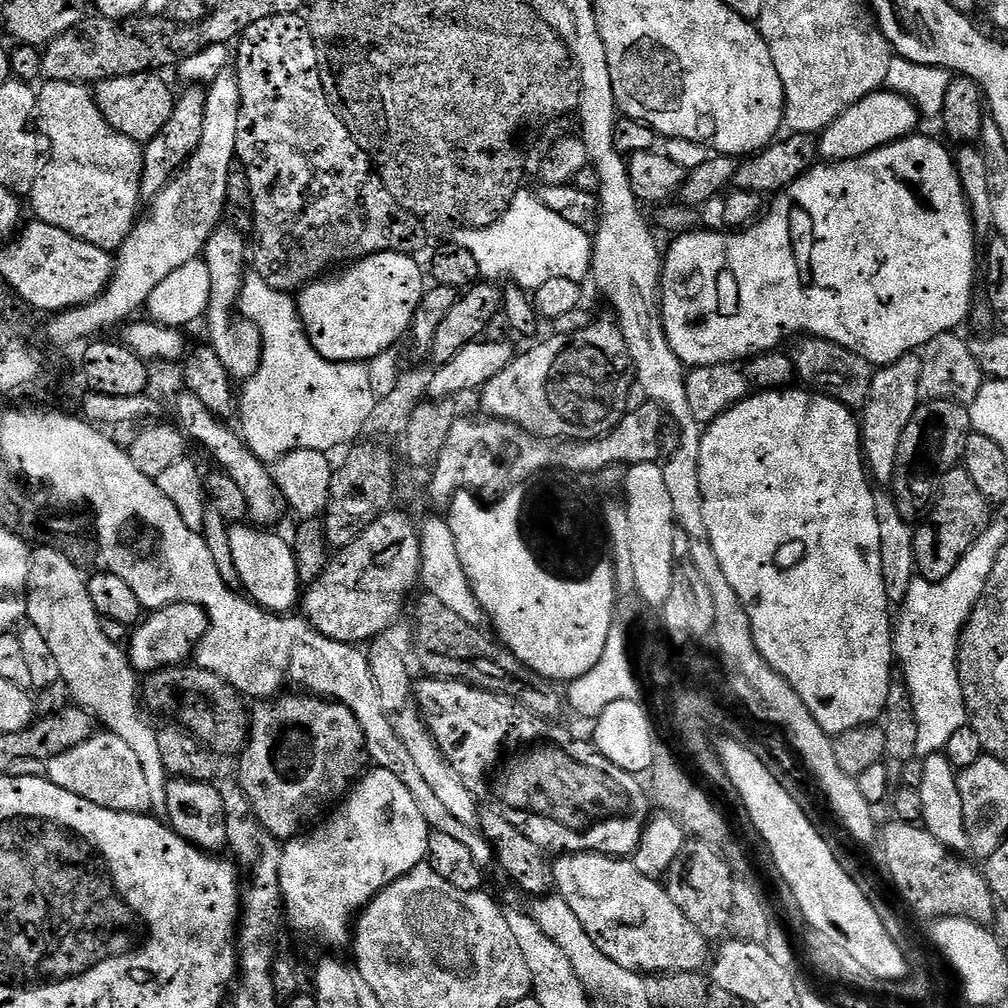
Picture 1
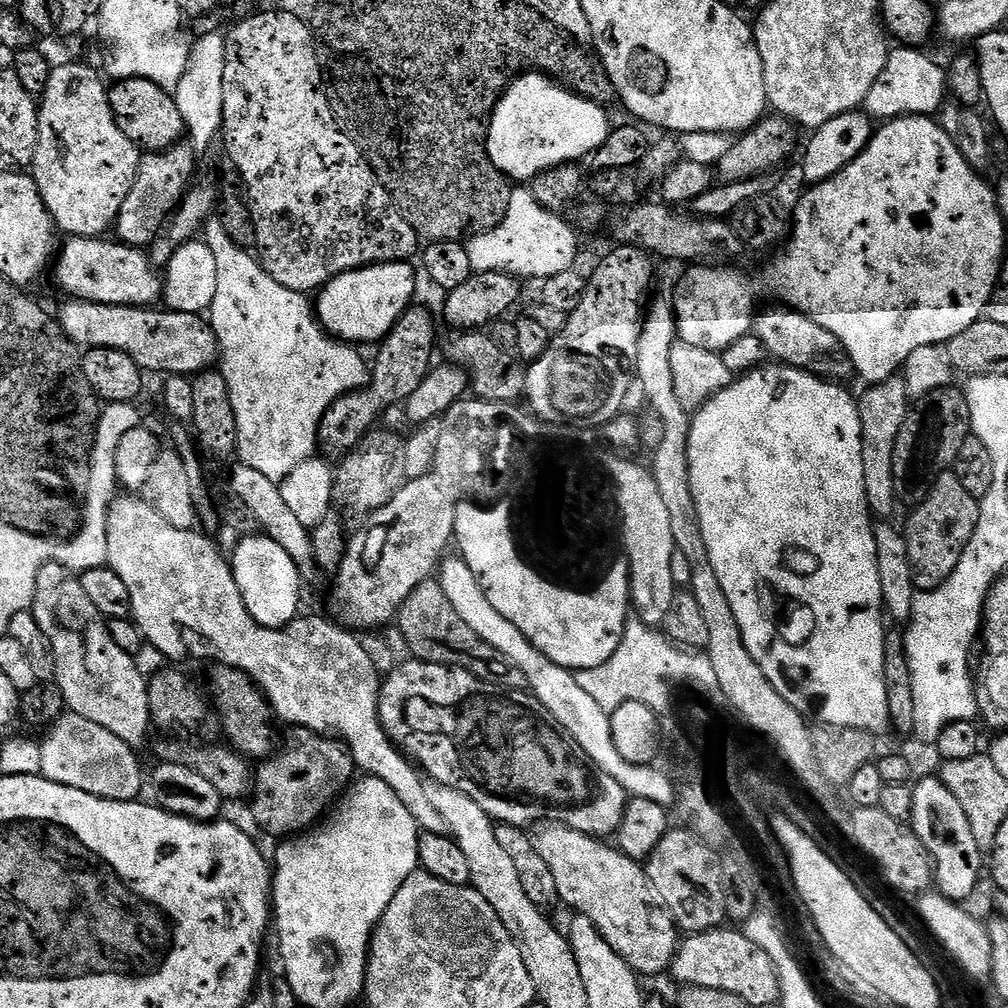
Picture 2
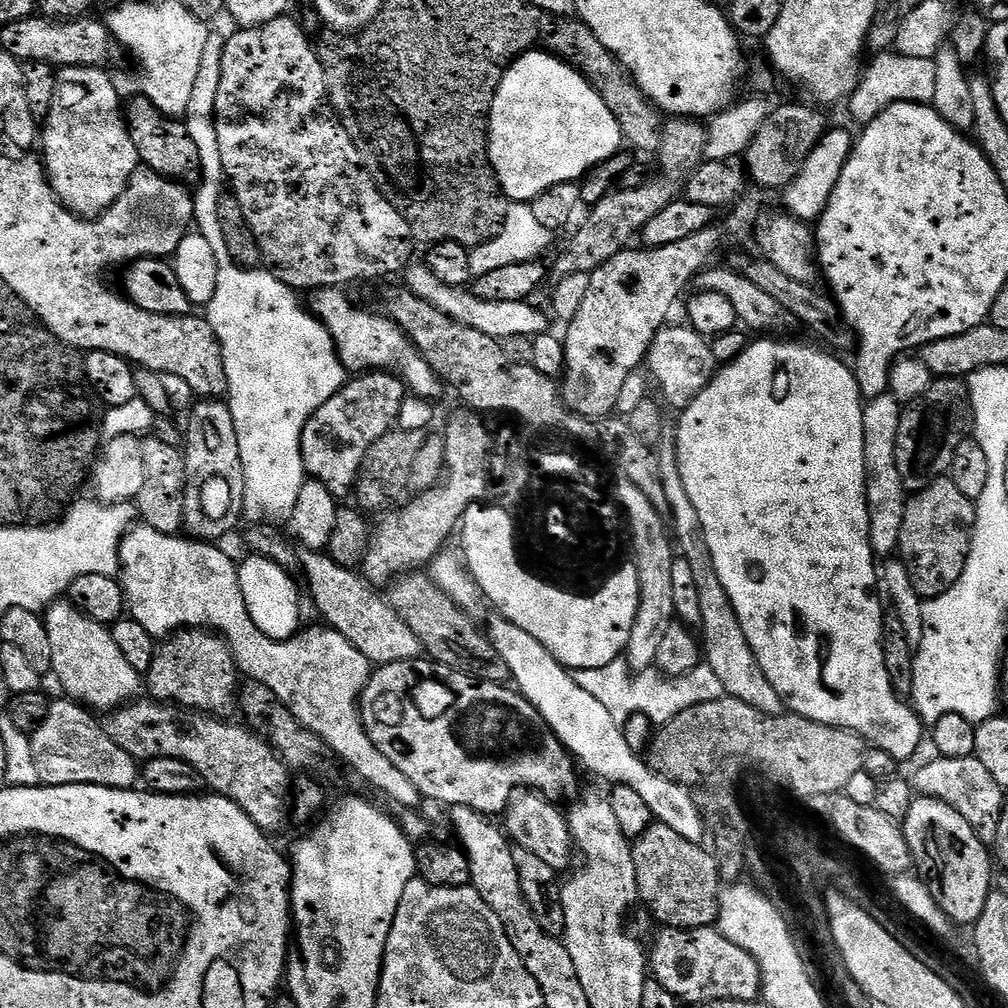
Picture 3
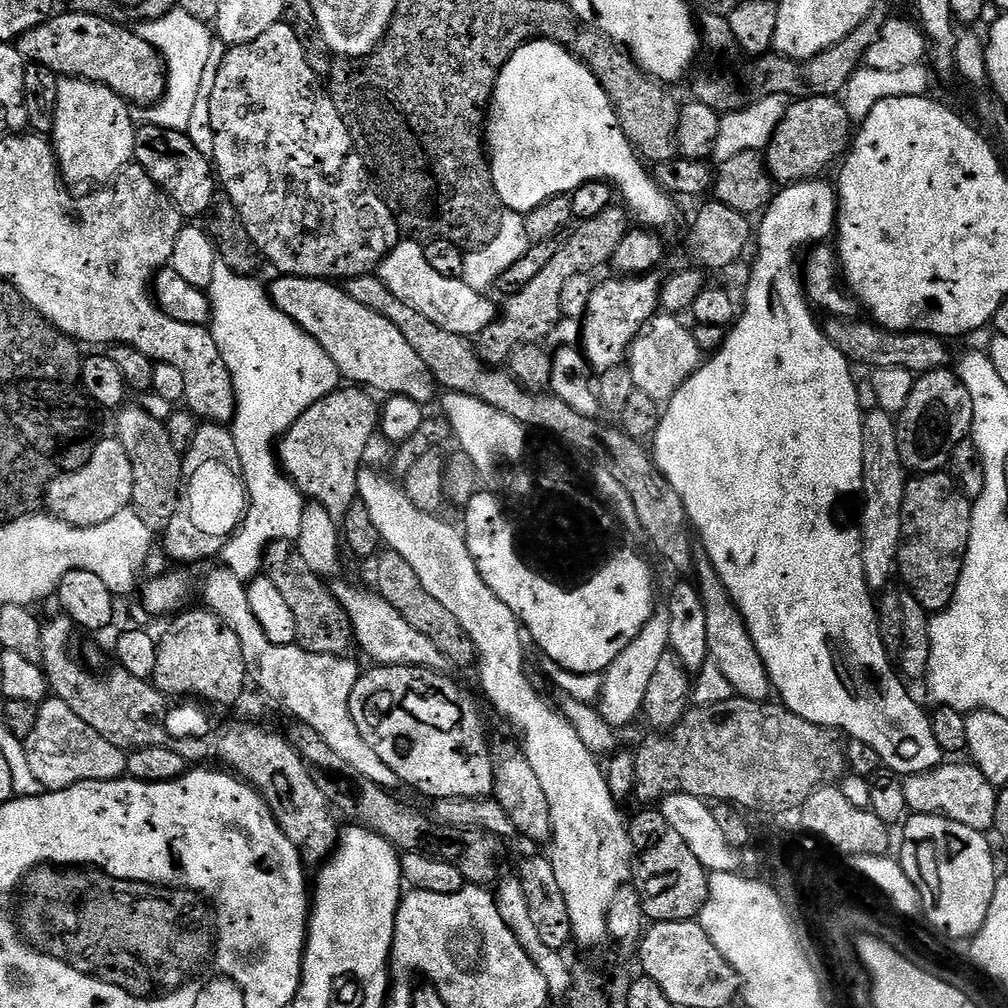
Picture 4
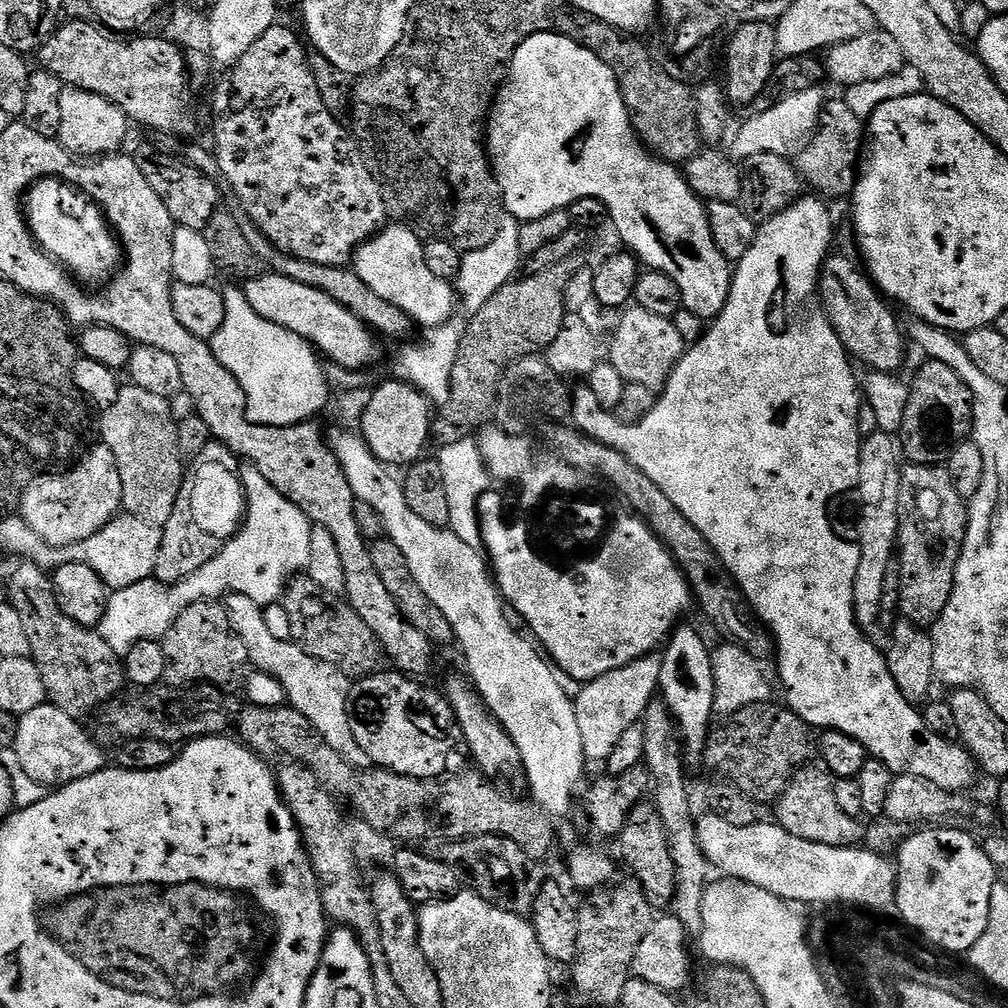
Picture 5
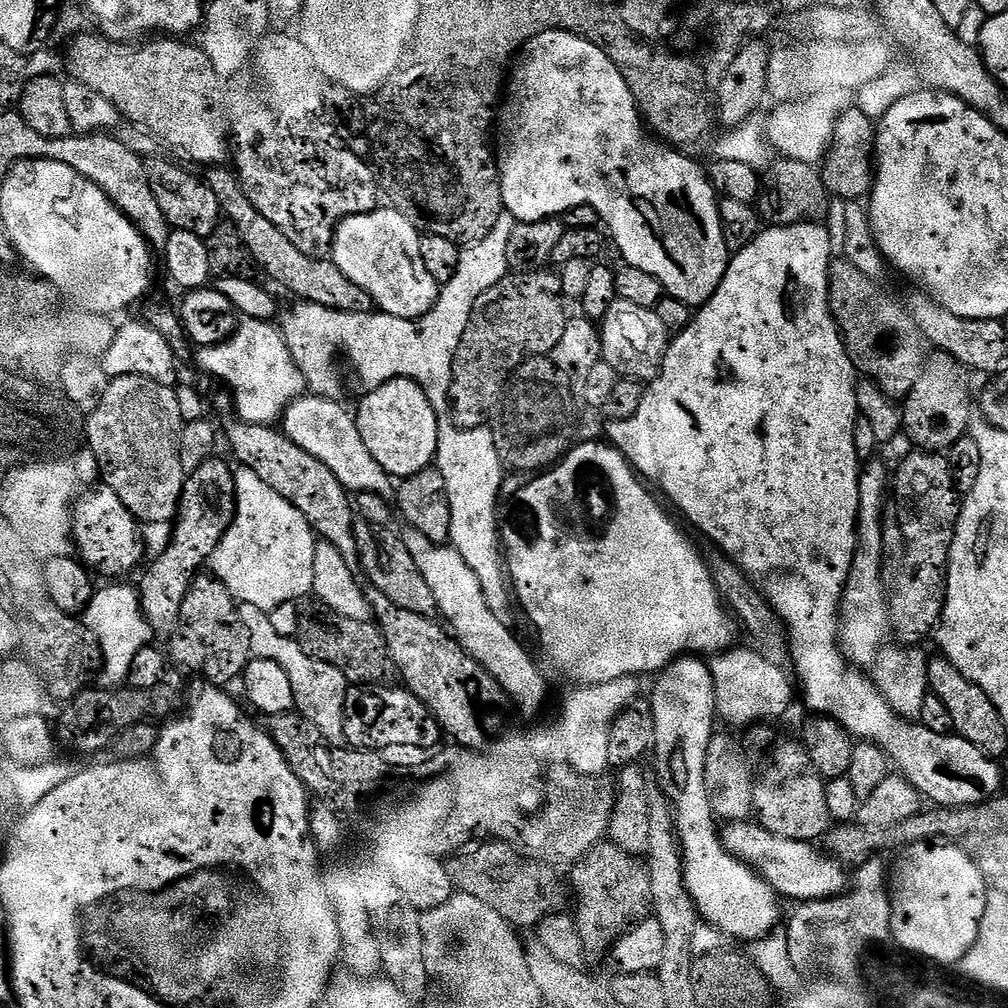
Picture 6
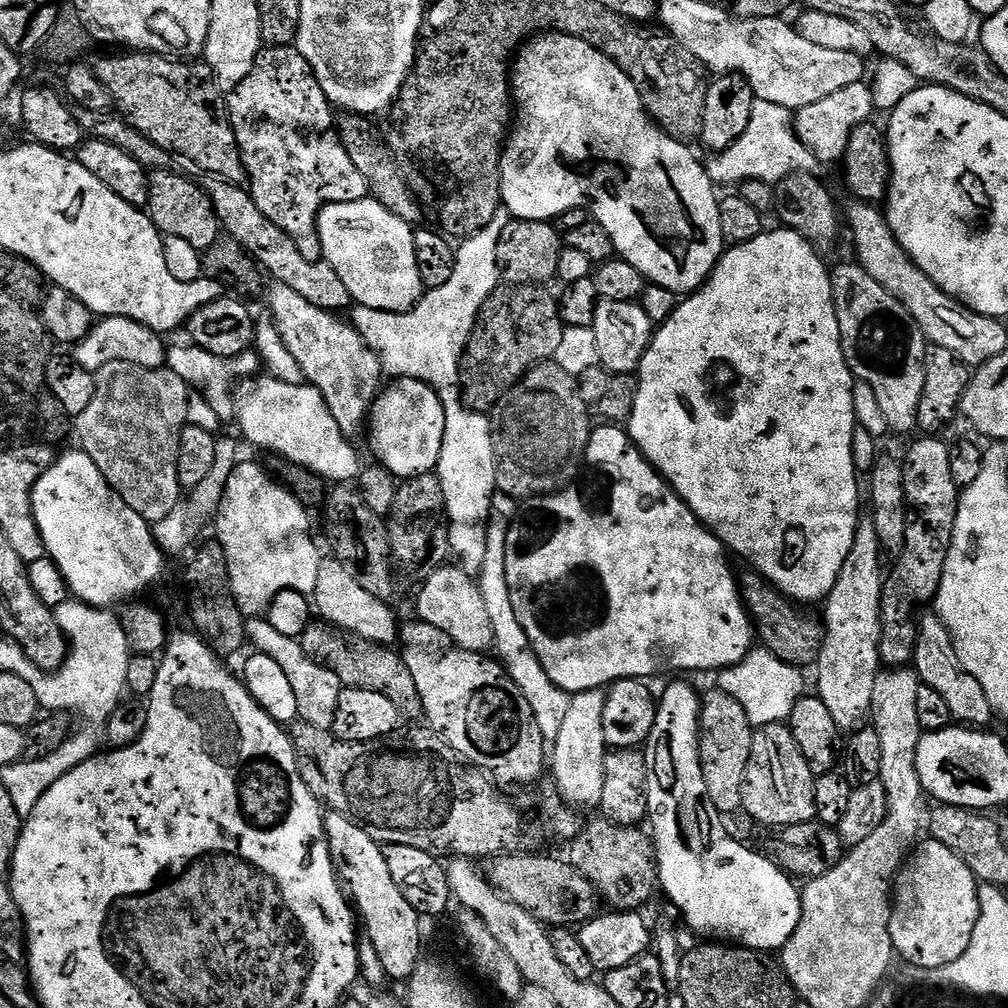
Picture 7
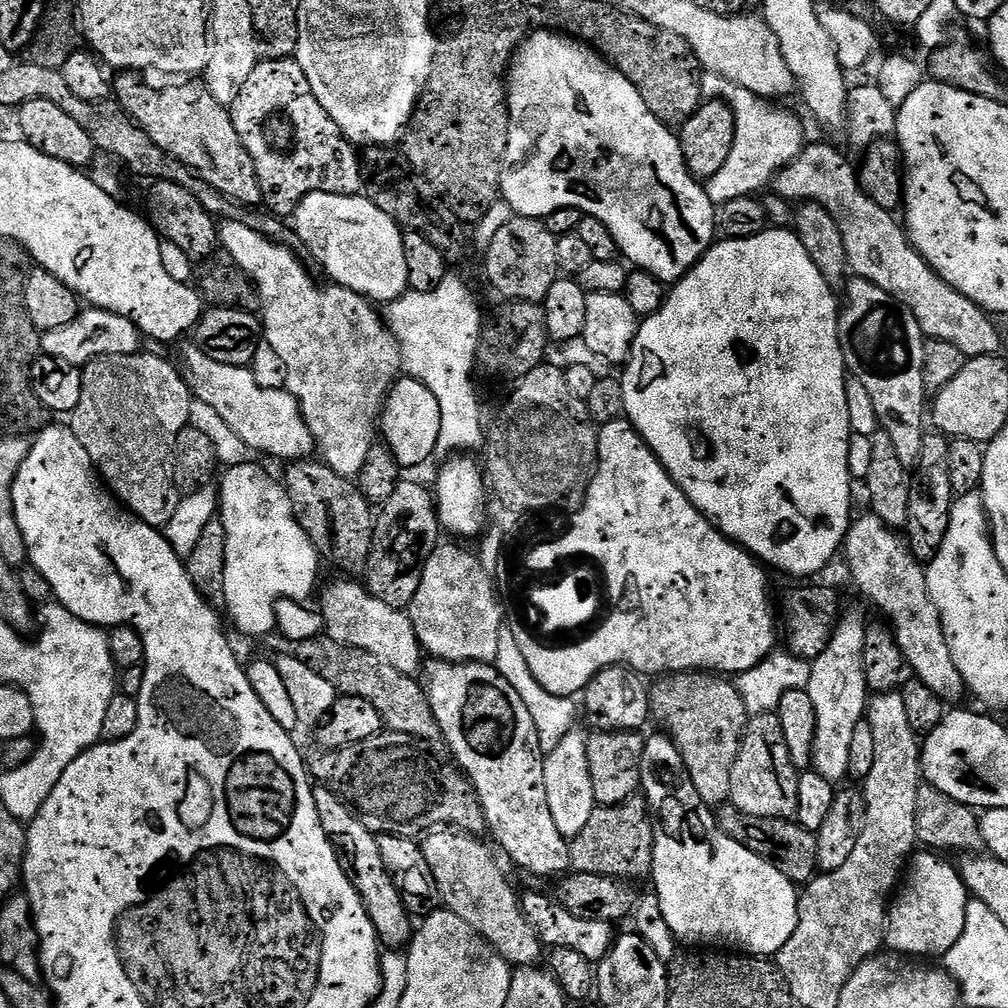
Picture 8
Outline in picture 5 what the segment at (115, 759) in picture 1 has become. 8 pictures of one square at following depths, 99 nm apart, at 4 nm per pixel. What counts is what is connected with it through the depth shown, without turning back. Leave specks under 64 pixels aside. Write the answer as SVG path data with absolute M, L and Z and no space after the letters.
M51 702L30 710L30 714L19 717L18 738L14 751L18 754L20 770L30 774L34 782L45 786L63 786L90 774L98 774L106 767L105 749L96 743L96 737L75 720L66 710L58 710Z

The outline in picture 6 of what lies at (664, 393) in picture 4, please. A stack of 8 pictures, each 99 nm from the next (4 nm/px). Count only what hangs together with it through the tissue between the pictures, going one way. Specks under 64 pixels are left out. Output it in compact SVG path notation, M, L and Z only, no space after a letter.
M616 299L606 310L598 329L601 338L602 360L614 368L620 378L639 382L651 382L660 373L664 365L664 355L668 353L670 333L658 319L656 311L642 306L634 306L634 302Z

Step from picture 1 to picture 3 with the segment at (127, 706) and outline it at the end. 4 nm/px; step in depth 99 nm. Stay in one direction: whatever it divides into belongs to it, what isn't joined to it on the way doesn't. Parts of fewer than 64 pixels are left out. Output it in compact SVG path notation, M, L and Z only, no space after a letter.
M70 602L53 604L43 613L43 617L46 634L50 638L52 672L60 679L65 697L89 710L107 714L135 701L141 695L141 673L126 662L111 631L105 625L94 622Z

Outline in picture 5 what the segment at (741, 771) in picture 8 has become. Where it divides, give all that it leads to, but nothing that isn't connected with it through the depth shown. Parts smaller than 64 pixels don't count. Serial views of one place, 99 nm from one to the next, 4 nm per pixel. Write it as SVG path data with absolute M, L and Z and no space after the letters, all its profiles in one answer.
M805 766L792 776L791 782L774 806L776 822L796 838L818 842L822 846L851 848L862 840L859 819L844 813L834 799L836 780L831 772L821 767Z

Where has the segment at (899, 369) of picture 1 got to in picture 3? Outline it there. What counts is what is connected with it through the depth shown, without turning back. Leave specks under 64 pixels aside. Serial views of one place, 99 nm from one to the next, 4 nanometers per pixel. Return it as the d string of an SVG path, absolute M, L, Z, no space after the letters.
M890 394L871 397L864 405L864 453L868 473L868 509L870 510L870 542L877 557L888 558L900 547L900 531L906 503L902 474L898 474L896 439L902 406Z

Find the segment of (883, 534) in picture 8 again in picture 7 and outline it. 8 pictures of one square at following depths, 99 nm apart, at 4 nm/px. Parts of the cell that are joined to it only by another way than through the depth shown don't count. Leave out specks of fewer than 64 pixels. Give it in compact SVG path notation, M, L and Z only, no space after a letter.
M931 615L919 617L920 633L916 639L911 667L919 674L921 685L936 691L946 702L957 725L977 730L987 729L991 725L988 723L994 720L994 713L986 699L986 693L982 690L982 682L978 682L978 678L973 678L971 674L966 674L962 662L958 662L958 650L954 650L954 642L948 633L948 627L940 621L939 615Z

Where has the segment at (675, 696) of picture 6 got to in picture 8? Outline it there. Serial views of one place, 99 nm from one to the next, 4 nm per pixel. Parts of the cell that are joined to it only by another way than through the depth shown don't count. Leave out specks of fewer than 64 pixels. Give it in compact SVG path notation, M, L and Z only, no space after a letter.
M659 735L647 737L640 786L654 813L656 841L650 881L661 900L666 925L677 941L689 940L692 946L716 946L721 940L728 950L775 957L798 926L797 885L720 829L717 813L694 788L678 746L671 736Z

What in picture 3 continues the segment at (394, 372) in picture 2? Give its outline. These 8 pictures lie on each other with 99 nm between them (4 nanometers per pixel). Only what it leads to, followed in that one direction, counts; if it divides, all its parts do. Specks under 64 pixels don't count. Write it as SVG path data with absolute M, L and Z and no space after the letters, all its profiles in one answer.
M369 371L359 378L349 379L344 387L338 390L338 394L334 394L334 398L330 398L330 402L326 402L313 414L310 422L306 422L306 426L302 430L300 449L305 473L311 479L322 482L326 486L326 490L330 490L332 496L351 497L356 487L360 467L370 446L374 446L374 442L378 442L378 438L382 438L387 432L393 431L394 425L400 419L404 399L406 399L404 383L398 375L390 371Z

